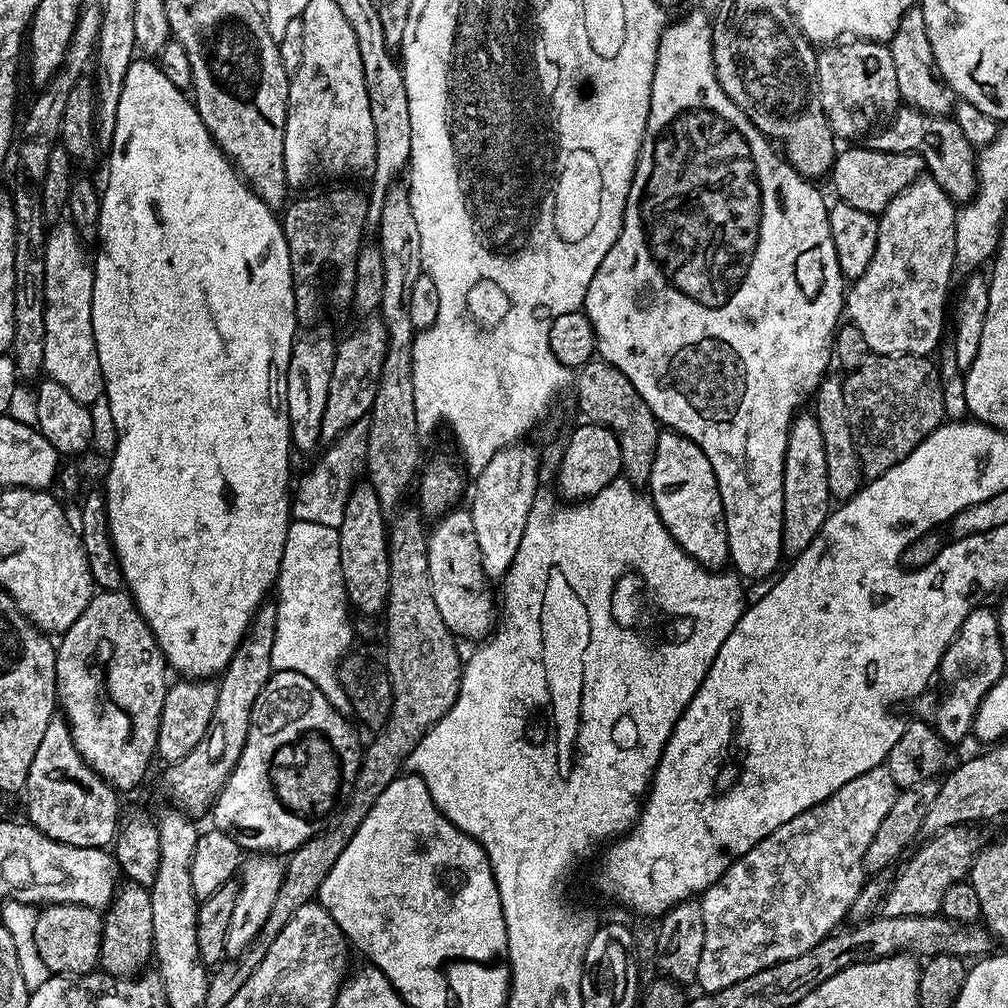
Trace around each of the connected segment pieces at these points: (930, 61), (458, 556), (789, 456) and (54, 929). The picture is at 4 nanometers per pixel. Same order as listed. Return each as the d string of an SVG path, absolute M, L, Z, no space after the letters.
M921 7L908 8L906 14L900 16L898 30L892 35L888 45L897 71L901 99L909 107L920 108L936 115L949 115L955 107L956 95L953 89L936 75L933 48L930 46L925 14Z
M457 506L435 521L428 537L428 565L430 586L438 614L453 636L480 642L495 629L498 623L497 609L492 609L492 596L488 593L482 554L478 550L478 538L474 534L472 513L467 507Z
M801 410L792 419L790 434L786 442L782 498L784 499L782 502L783 555L788 558L795 558L808 549L810 542L814 542L814 538L818 538L818 534L828 517L830 501L832 500L832 491L828 485L828 475L826 474L826 446L822 442L822 430L818 430L818 422L811 411Z
M50 904L41 907L34 922L34 943L49 973L67 974L73 978L91 973L100 963L103 925L101 913L95 908L81 904Z

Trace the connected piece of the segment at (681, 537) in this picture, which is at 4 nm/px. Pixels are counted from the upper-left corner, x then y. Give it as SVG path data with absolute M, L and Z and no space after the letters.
M661 431L646 488L660 521L687 556L709 570L723 569L729 563L726 518L718 478L714 478L710 458L702 454L694 441L679 432Z

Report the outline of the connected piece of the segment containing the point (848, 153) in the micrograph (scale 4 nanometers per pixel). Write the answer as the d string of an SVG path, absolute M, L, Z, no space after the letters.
M848 146L848 148L837 155L835 162L832 164L830 173L830 181L832 180L832 188L837 192L839 199L843 203L850 206L858 206L858 210L866 210L873 214L879 214L887 208L888 204L898 194L902 194L907 190L915 180L921 179L922 173L925 171L922 158L913 152L879 152L867 146L861 148L852 148L856 146Z

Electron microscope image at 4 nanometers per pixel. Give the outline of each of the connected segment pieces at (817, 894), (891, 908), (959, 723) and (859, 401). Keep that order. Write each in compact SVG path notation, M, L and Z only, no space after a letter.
M884 766L872 770L872 776L864 774L864 780L854 778L846 785L868 788L864 812L860 812L860 840L856 840L852 828L844 828L844 820L848 820L844 808L836 816L810 809L812 816L807 812L798 814L756 843L756 860L737 856L735 867L744 872L727 868L702 894L706 942L696 975L701 993L734 986L734 982L742 982L758 970L798 958L832 935L836 919L843 912L845 915L846 905L861 883L860 876L865 875L866 846L870 846L898 795L897 781L884 776Z
M949 830L933 836L920 849L907 857L908 865L900 877L884 893L882 912L885 916L935 916L940 912L942 898L950 886L961 883L972 871L974 847L964 830Z
M973 607L940 659L938 676L944 679L944 696L942 692L936 705L934 727L945 744L955 746L969 739L979 704L990 688L1005 675L1004 664L1006 657L1002 654L1002 638L995 611L991 607Z
M872 354L843 381L852 440L865 473L879 474L902 463L945 419L938 370L928 356Z

